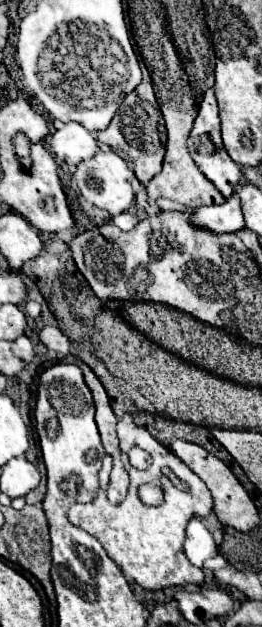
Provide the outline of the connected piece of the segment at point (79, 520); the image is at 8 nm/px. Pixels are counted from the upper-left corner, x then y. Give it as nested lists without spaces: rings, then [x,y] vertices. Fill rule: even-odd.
[[[124,413],[118,419],[118,439],[120,439],[120,449],[122,449],[122,461],[130,475],[130,489],[128,489],[126,499],[120,505],[112,505],[106,497],[110,469],[112,469],[112,457],[106,455],[104,465],[100,469],[98,497],[86,505],[72,505],[68,511],[68,521],[72,525],[84,529],[92,537],[96,537],[102,543],[102,547],[108,551],[108,555],[120,565],[124,575],[128,579],[134,579],[138,585],[142,585],[148,591],[184,587],[186,583],[202,585],[205,579],[204,572],[188,561],[188,557],[184,555],[184,549],[182,549],[182,541],[184,541],[184,529],[192,517],[214,515],[214,501],[212,501],[210,489],[204,485],[204,481],[200,481],[200,477],[196,473],[192,473],[192,469],[180,457],[176,457],[168,447],[158,443],[144,427],[136,425],[134,417],[130,413]],[[132,447],[146,449],[152,455],[154,467],[148,467],[144,471],[132,467],[128,461],[128,451]],[[164,467],[168,467],[176,475],[180,485],[184,485],[184,487],[178,487],[176,481],[164,479],[162,477]],[[146,481],[148,483],[170,483],[170,499],[166,499],[164,503],[160,503],[156,507],[142,503],[138,497],[138,487],[140,487],[140,483],[146,483]]]

